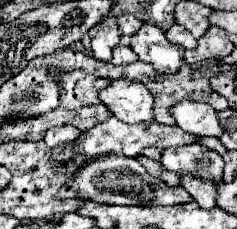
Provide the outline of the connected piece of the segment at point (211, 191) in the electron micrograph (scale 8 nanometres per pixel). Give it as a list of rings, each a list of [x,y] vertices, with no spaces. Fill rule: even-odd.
[[[183,174],[181,176],[181,186],[195,198],[195,202],[201,208],[213,210],[217,206],[217,202],[215,202],[217,186],[213,182],[199,182],[199,178],[195,178],[191,174]]]

